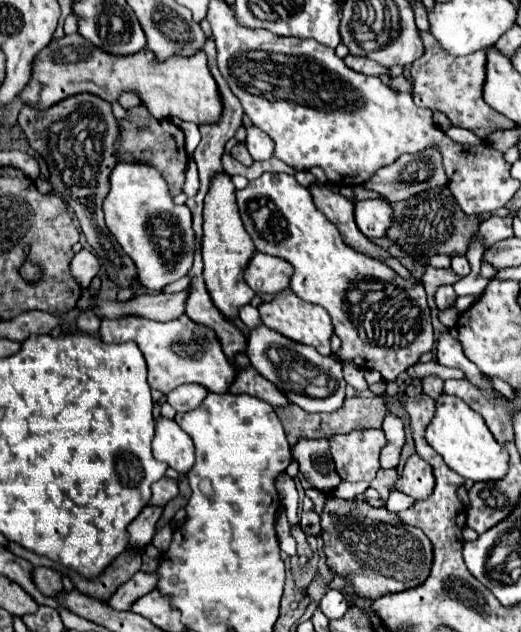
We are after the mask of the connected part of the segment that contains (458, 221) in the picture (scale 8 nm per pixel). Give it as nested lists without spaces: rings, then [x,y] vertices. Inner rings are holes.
[[[447,186],[429,188],[427,192],[421,192],[419,196],[411,196],[407,200],[401,200],[397,204],[387,202],[393,210],[393,222],[387,230],[387,238],[393,246],[403,250],[411,258],[427,260],[437,254],[457,256],[467,252],[469,238],[479,228],[479,216],[467,216],[459,204],[455,204],[455,196]]]

